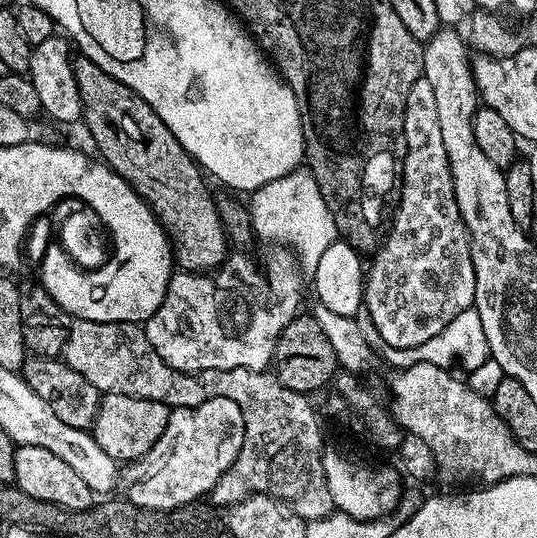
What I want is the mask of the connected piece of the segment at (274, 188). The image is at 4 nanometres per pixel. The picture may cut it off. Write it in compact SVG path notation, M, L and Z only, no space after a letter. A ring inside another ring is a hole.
M300 168L250 191L249 213L251 228L256 239L264 238L267 244L278 244L286 248L297 259L302 273L314 276L317 272L317 260L329 244L337 241L335 221L321 196L317 180L313 180L311 171Z

